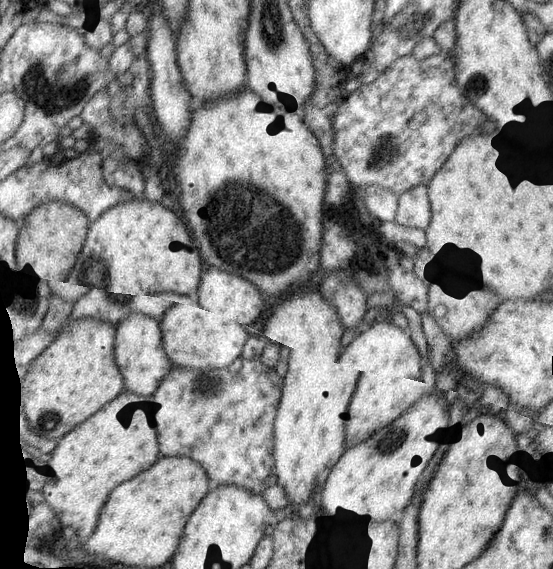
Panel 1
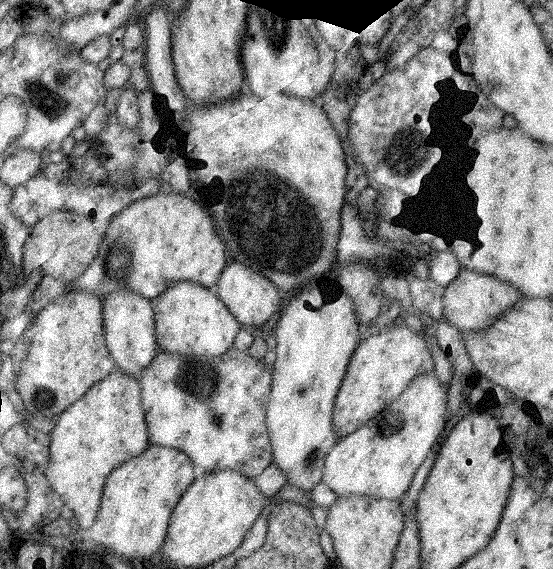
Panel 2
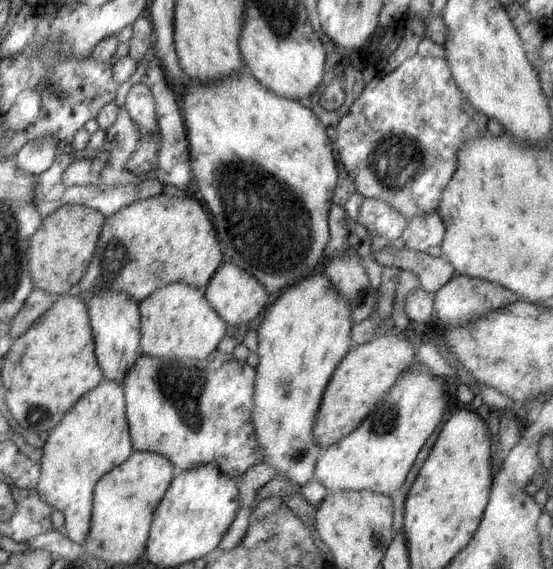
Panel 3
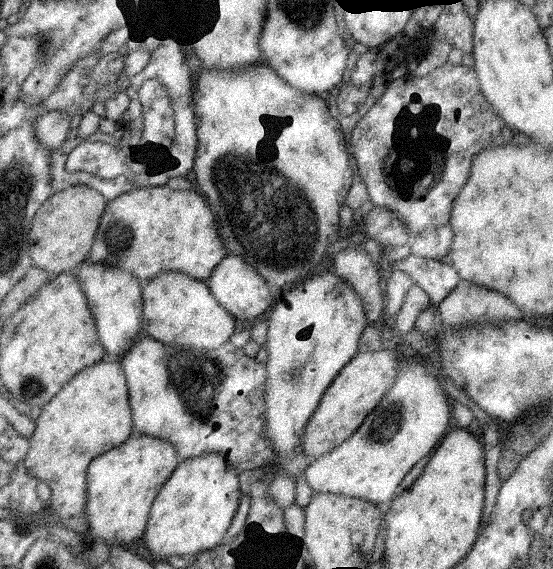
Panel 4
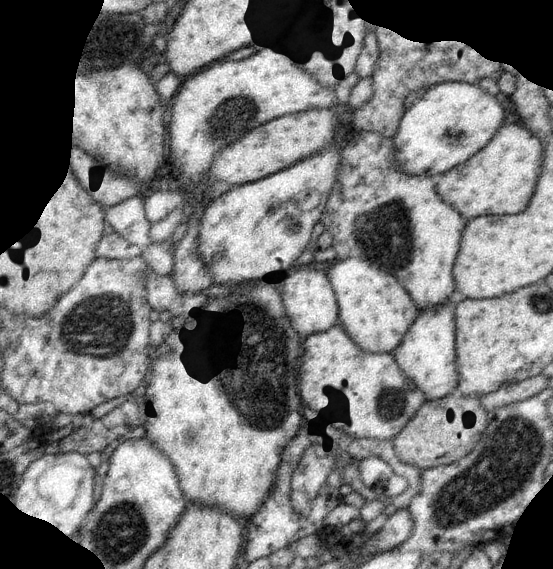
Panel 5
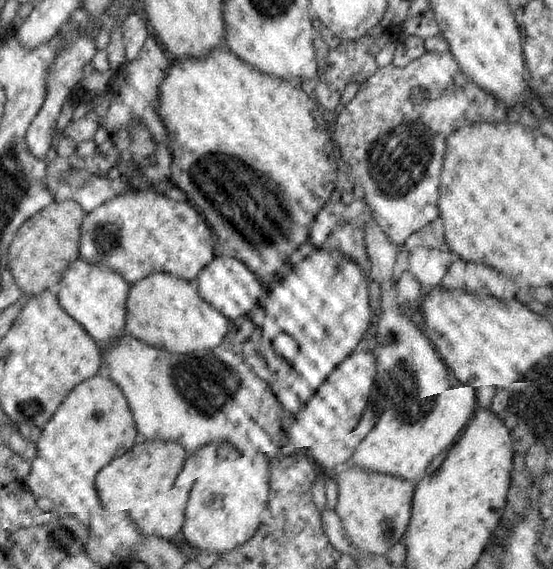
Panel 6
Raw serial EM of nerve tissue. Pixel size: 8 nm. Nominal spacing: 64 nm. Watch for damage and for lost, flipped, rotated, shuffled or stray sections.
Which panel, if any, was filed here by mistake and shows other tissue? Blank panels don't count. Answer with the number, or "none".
none

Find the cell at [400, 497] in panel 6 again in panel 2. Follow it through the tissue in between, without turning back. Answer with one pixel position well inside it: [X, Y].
[364, 531]

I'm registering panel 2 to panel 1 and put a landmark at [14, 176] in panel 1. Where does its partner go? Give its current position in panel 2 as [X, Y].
[21, 187]

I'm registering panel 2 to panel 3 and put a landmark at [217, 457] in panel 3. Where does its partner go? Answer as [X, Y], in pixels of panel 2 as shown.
[241, 454]

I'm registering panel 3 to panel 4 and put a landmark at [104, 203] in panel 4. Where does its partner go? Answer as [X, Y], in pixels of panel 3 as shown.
[101, 216]

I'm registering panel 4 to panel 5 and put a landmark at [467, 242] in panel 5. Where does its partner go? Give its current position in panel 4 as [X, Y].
[126, 409]

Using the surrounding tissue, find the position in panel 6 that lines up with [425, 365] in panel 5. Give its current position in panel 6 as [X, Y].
[97, 296]

